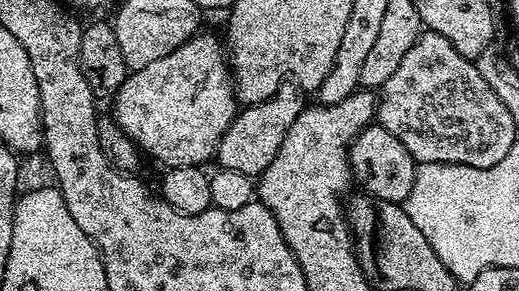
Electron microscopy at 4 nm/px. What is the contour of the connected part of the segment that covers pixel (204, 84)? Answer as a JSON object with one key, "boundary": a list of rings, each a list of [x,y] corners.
{"boundary":[[[206,31],[196,33],[195,36],[190,37],[184,45],[177,47],[177,51],[169,51],[169,55],[157,59],[154,63],[148,63],[145,67],[128,72],[125,83],[121,83],[121,87],[115,92],[113,104],[115,104],[115,109],[113,109],[114,121],[120,125],[121,131],[125,133],[129,140],[135,142],[144,154],[147,152],[153,160],[160,161],[160,163],[163,164],[163,167],[166,167],[167,169],[176,169],[177,167],[193,167],[194,165],[200,167],[206,166],[206,161],[208,160],[210,162],[212,160],[215,149],[219,146],[221,135],[225,133],[229,127],[229,123],[233,123],[233,119],[237,112],[235,86],[231,80],[229,57],[225,52],[224,42],[220,40],[220,38],[218,41],[213,34],[206,33]]]}

